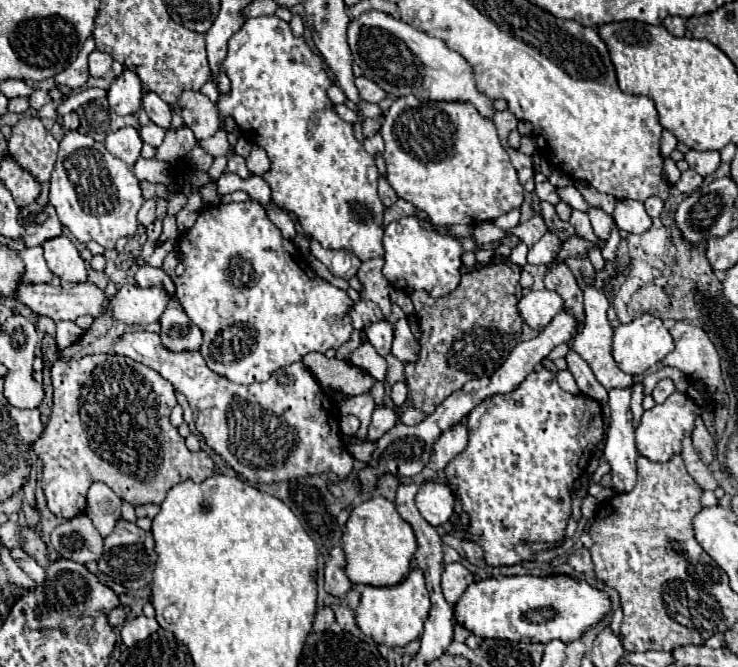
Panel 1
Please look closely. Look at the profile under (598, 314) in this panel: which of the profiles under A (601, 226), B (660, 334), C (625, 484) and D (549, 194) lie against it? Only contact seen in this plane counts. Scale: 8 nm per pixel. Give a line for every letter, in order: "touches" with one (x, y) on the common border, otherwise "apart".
A: apart
B: touches (613, 358)
C: touches (620, 388)
D: apart

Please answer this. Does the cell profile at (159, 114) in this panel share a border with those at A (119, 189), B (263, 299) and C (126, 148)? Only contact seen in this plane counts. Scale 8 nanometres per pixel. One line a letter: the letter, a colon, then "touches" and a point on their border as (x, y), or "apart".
A: apart
B: apart
C: apart

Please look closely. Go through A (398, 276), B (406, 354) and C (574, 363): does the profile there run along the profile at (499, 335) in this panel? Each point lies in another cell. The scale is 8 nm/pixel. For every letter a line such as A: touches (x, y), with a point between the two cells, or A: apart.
A: touches (442, 295)
B: touches (418, 354)
C: apart

